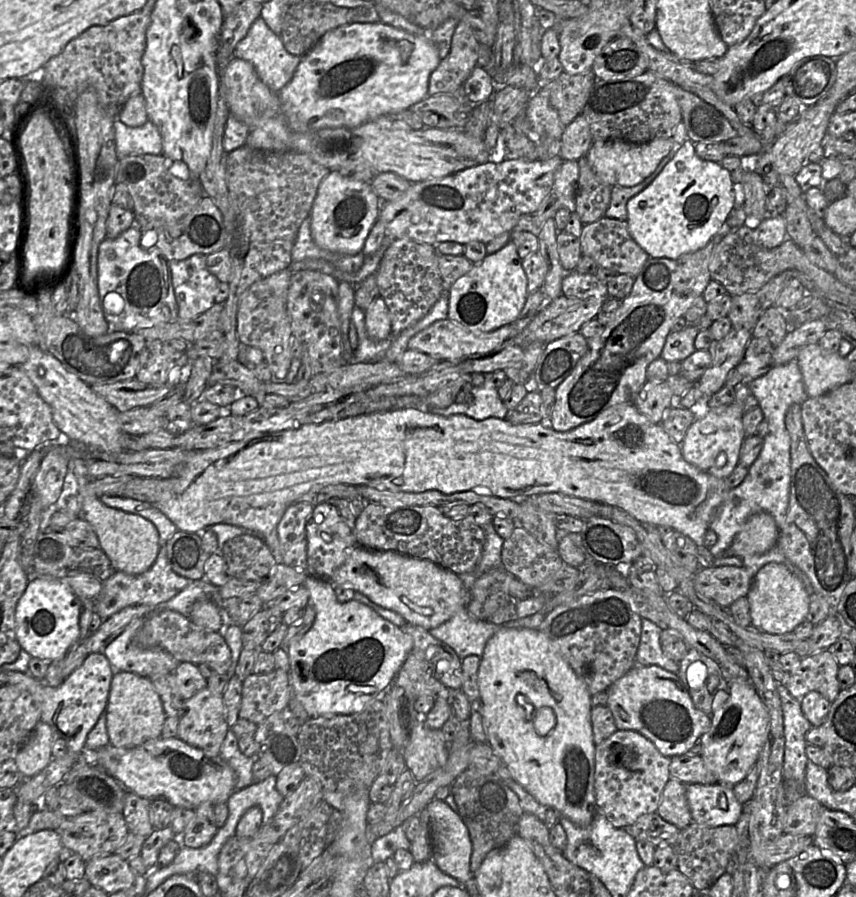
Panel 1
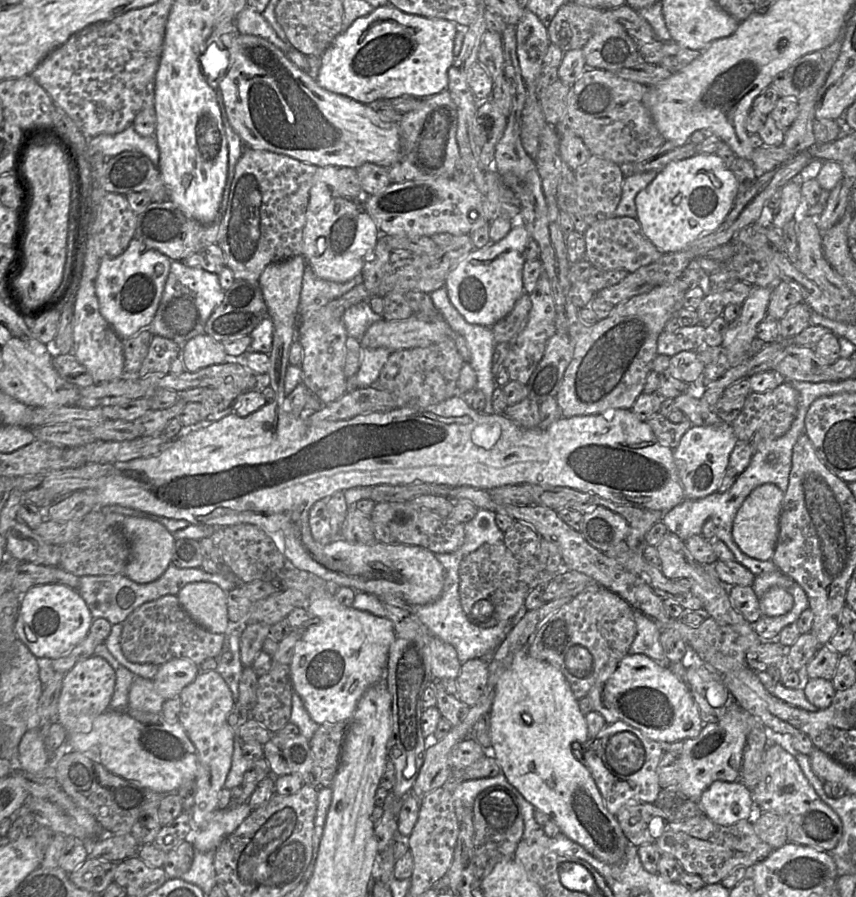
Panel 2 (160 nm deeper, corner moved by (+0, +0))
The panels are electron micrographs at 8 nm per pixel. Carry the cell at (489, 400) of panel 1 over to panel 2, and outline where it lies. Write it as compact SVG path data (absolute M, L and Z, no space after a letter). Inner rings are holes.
M446 286L441 287L431 294L432 301L439 312L443 315L444 319L450 325L450 327L457 333L463 335L467 340L467 343L470 347L471 351L471 361L470 364L476 372L477 375L477 383L475 388L467 391L462 394L464 400L467 402L469 406L472 407L472 402L475 402L475 395L477 394L477 390L482 392L485 396L486 404L484 407L483 414L494 414L493 409L493 393L495 389L498 387L495 382L495 375L492 371L493 365L493 355L496 346L496 341L494 338L493 329L490 326L471 324L465 320L465 318L459 313L459 311L454 307L451 303Z

